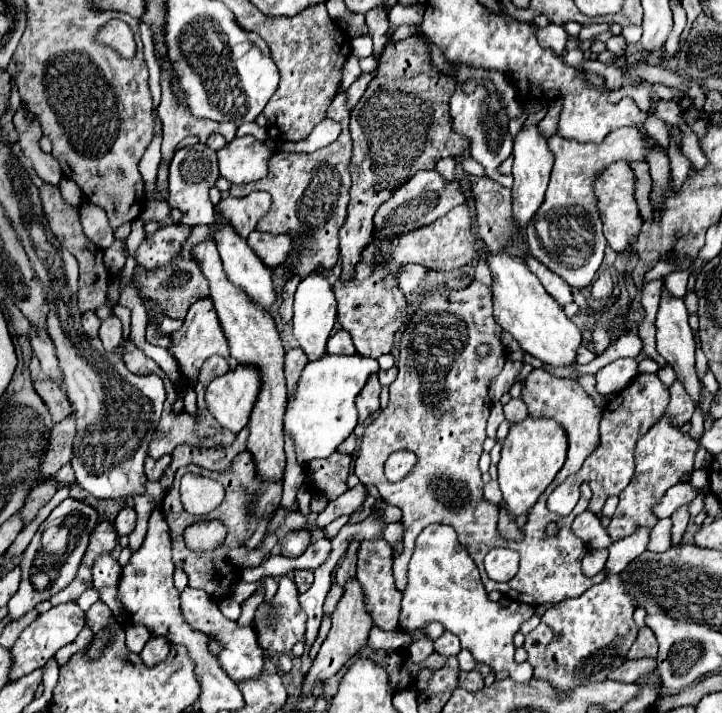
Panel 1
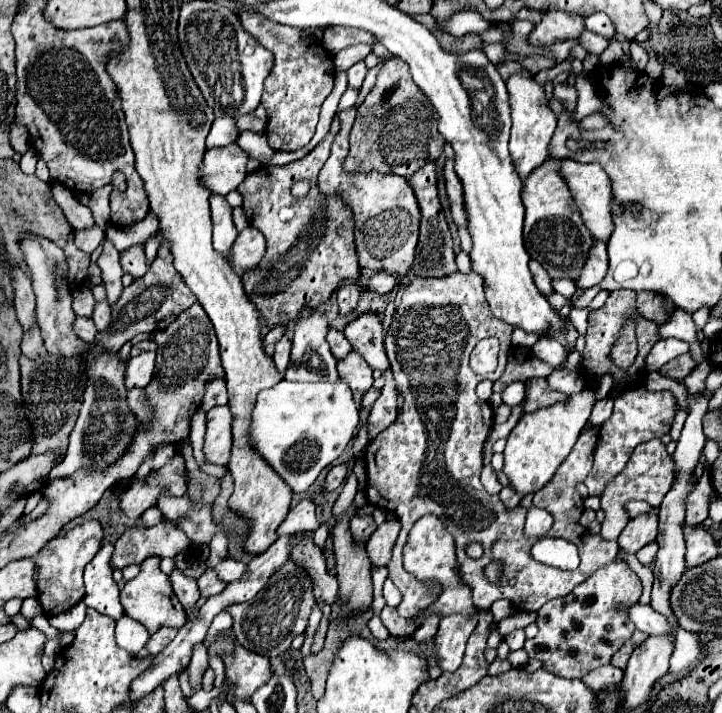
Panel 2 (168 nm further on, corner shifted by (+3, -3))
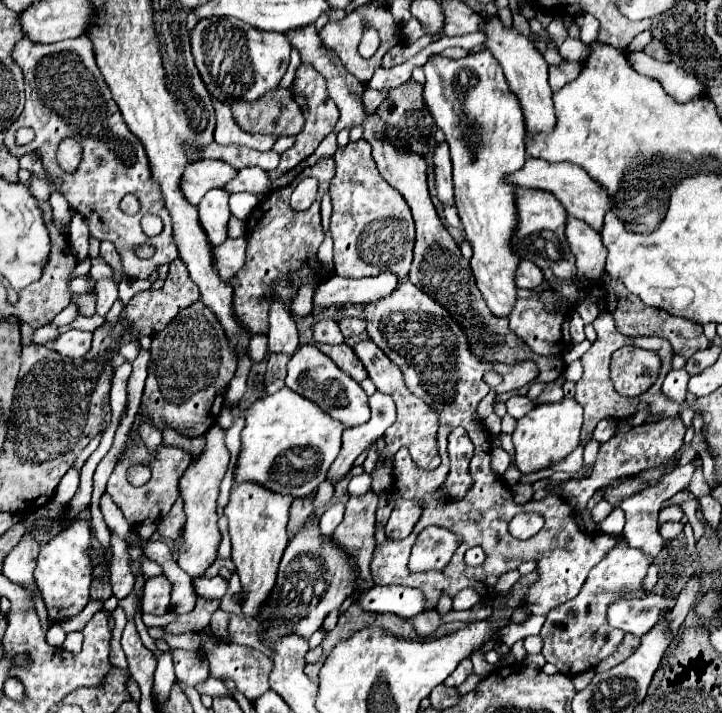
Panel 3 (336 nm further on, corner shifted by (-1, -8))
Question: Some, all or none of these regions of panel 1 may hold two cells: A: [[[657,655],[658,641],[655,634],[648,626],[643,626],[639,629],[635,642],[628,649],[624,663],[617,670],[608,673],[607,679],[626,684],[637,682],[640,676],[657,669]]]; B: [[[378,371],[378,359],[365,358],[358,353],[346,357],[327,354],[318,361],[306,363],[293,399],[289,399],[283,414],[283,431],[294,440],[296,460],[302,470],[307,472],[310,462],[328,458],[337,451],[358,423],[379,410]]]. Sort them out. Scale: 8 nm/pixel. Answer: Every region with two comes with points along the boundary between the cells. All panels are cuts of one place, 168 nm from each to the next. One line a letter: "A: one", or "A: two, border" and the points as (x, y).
A: two, border (626, 659), (647, 656), (655, 659)
B: two, border (376, 373), (373, 372), (367, 378), (355, 398), (358, 422)

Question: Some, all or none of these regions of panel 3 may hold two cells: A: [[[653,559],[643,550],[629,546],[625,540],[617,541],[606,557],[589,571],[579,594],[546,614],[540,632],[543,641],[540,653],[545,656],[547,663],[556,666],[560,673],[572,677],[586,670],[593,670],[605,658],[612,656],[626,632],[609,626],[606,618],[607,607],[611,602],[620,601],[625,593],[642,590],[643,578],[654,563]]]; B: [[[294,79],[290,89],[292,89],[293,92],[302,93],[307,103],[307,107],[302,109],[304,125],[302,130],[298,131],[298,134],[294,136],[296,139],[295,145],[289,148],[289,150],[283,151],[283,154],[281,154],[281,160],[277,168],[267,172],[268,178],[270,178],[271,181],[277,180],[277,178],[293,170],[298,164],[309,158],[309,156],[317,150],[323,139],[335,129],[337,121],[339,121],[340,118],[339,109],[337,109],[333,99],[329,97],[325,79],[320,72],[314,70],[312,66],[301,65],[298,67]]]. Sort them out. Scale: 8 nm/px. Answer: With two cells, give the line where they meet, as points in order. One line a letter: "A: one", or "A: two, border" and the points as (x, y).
A: one
B: one

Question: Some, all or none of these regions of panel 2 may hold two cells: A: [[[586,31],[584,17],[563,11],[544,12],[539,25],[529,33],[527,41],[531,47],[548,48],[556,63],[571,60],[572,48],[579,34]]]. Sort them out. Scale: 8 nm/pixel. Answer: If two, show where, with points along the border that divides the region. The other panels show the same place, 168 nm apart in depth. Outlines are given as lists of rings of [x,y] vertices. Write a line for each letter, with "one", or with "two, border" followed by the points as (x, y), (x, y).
A: two, border (577, 40), (575, 38), (561, 41), (556, 40), (546, 47)

